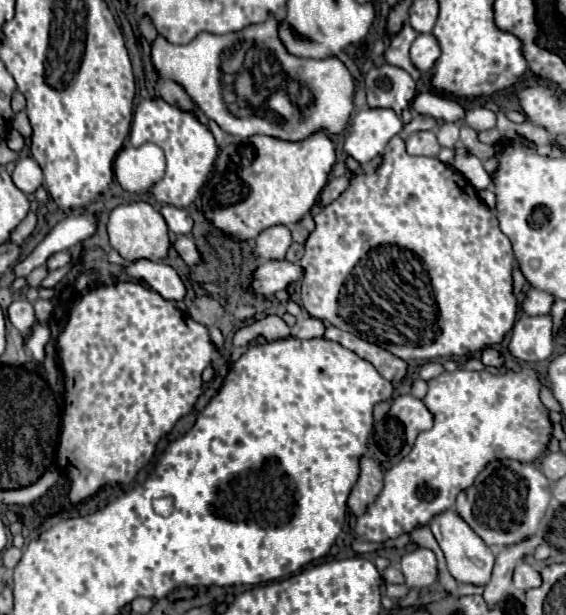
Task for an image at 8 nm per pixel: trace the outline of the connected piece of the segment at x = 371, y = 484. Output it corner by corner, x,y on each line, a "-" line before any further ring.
364,455
360,457
360,475
356,485
350,491
348,507
354,515
362,515
366,511
366,505
370,505
378,493
382,491
382,467
372,457

